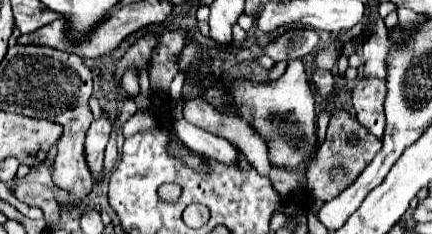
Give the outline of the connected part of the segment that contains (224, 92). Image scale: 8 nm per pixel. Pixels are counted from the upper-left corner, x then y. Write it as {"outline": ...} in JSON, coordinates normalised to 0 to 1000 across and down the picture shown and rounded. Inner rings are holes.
{"outline":[[[431,171],[426,205],[412,239],[412,308],[431,325],[431,342],[463,385],[463,410],[500,453],[514,496],[551,496],[569,513],[616,607],[620,675],[639,718],[685,726],[699,692],[718,709],[731,667],[736,581],[731,581],[731,462],[727,462],[727,376],[718,359],[718,325],[699,274],[699,256],[667,265],[662,308],[639,350],[583,350],[569,333],[542,333],[519,350],[500,333],[491,308],[491,239],[481,214],[454,179]],[[630,479],[671,479],[667,496],[639,496]]]}

